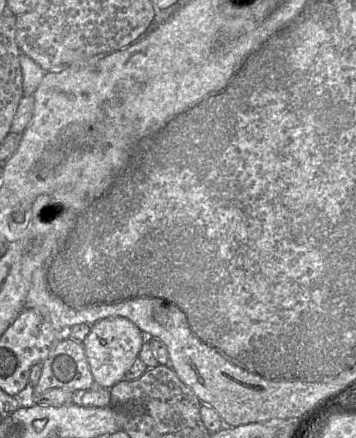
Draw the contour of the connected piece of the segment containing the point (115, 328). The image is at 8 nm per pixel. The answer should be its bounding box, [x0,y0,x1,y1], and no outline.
[81,317,153,389]

